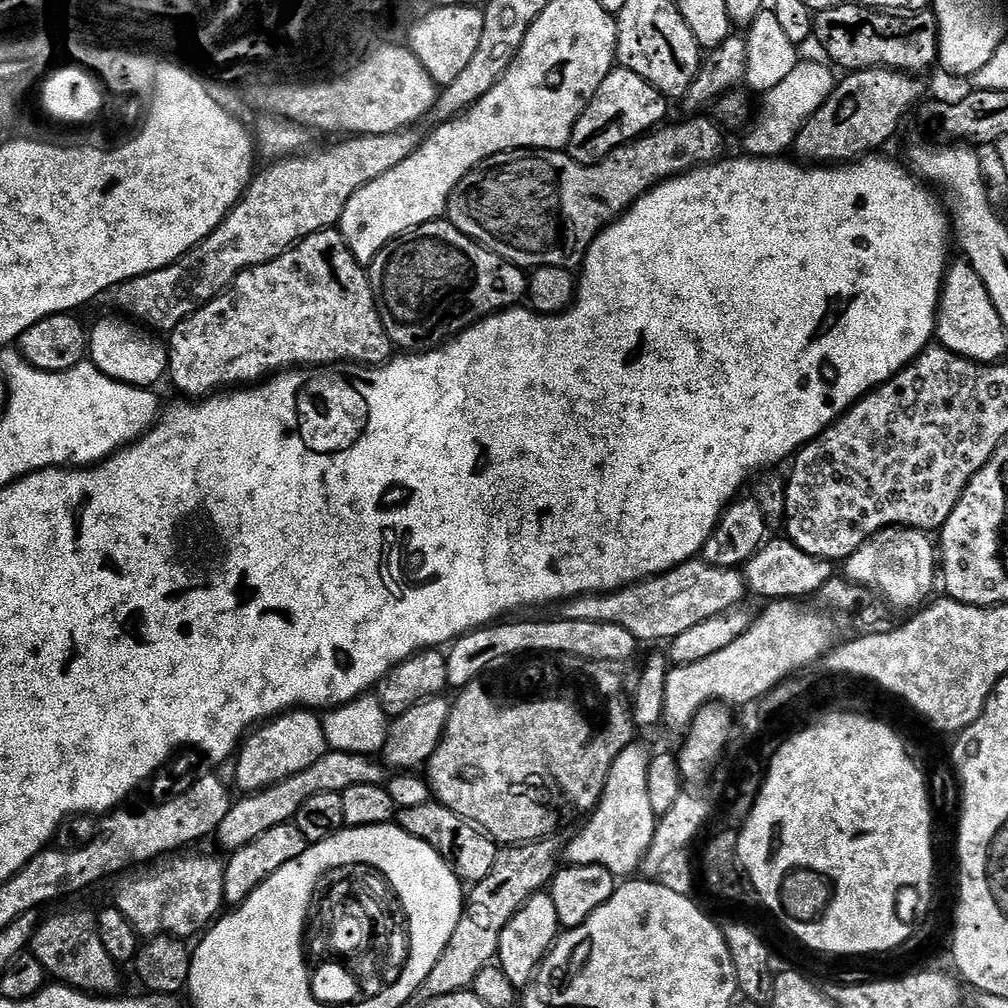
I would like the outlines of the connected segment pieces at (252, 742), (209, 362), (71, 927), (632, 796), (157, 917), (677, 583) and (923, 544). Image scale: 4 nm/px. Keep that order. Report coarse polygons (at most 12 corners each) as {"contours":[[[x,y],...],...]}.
{"contours":[[[315,711],[283,712],[247,733],[241,793],[314,766],[329,750]],[[335,227],[167,337],[184,398],[394,355]],[[97,913],[45,915],[30,954],[53,981],[115,997]],[[627,744],[588,825],[566,844],[569,865],[641,871],[656,837],[646,770]],[[173,854],[125,875],[142,938],[199,937],[225,907],[223,859]],[[693,558],[559,605],[570,622],[670,642],[741,607],[743,571]],[[884,528],[843,561],[848,580],[916,610],[937,587],[938,548]]]}

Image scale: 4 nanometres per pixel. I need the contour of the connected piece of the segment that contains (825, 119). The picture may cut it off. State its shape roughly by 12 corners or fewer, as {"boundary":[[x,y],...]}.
{"boundary":[[893,68],[847,73],[794,145],[810,164],[871,155],[925,99]]}

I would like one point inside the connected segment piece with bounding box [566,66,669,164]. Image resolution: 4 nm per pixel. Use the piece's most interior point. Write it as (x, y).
(625, 107)

